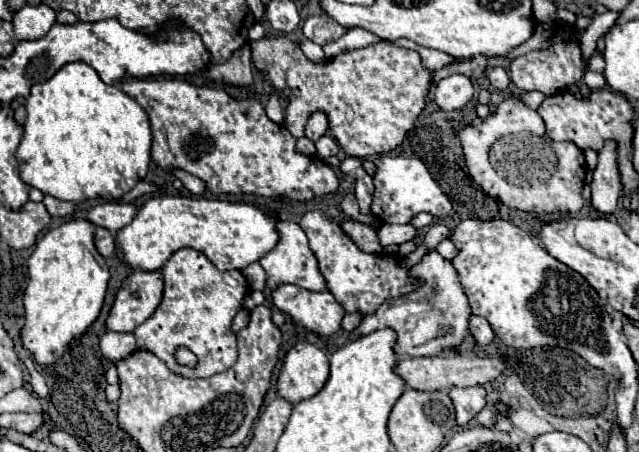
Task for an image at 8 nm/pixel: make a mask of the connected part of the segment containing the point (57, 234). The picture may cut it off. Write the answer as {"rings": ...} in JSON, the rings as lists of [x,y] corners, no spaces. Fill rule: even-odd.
{"rings":[[[89,219],[65,221],[63,225],[49,229],[43,235],[43,239],[35,245],[35,251],[27,261],[29,285],[25,291],[25,327],[21,331],[21,339],[23,345],[33,353],[35,361],[45,367],[51,367],[53,361],[65,353],[69,341],[79,337],[79,333],[83,333],[83,329],[87,329],[87,325],[91,325],[97,319],[103,307],[103,297],[111,273],[105,259],[97,251],[95,255],[91,253],[89,241],[93,241],[93,235],[95,235],[95,225]]]}

